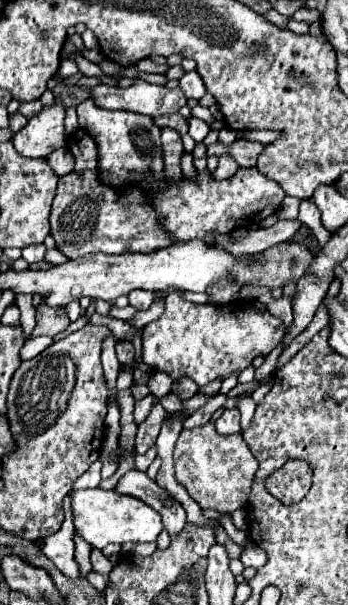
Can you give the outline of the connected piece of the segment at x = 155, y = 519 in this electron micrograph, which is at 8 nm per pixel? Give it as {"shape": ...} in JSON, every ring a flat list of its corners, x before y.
{"shape":[[74,489,72,499,72,517,76,533,94,549,104,549,108,543,126,543,126,541,156,541,160,535,162,519,152,507,146,507,140,499,130,495,120,495,118,491,96,489]]}

